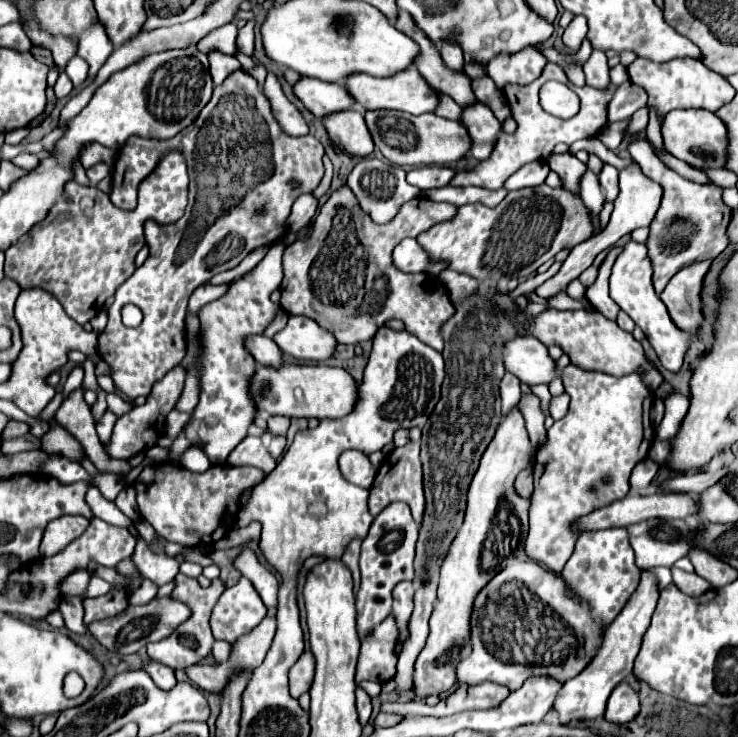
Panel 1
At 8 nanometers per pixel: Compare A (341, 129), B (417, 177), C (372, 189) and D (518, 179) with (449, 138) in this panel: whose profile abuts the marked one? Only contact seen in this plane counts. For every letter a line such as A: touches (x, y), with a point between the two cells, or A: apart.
A: touches (369, 131)
B: touches (431, 165)
C: touches (391, 162)
D: apart

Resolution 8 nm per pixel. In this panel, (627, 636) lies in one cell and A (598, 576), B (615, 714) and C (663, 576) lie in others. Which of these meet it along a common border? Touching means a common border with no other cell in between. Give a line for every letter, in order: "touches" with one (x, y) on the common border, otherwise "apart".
A: touches (627, 601)
B: touches (610, 694)
C: touches (656, 579)

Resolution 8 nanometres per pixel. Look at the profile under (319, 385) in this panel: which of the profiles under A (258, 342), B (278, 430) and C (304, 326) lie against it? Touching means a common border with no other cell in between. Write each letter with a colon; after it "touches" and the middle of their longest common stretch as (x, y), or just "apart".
A: touches (269, 365)
B: touches (280, 415)
C: touches (315, 362)

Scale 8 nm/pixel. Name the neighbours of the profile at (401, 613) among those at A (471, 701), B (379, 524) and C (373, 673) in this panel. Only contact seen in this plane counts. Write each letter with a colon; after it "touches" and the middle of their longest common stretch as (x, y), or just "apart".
A: apart
B: touches (394, 588)
C: touches (398, 634)

